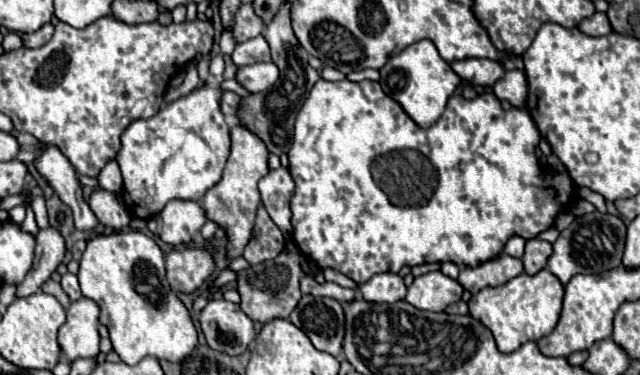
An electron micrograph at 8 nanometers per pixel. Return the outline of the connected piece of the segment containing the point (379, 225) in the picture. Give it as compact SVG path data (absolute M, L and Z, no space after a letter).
M318 80L304 102L298 118L296 118L296 132L294 132L294 144L288 152L290 158L290 174L296 182L296 190L290 202L292 208L292 228L294 228L294 242L298 244L300 252L310 260L314 260L320 268L334 268L358 284L368 282L374 274L380 272L400 272L402 266L418 266L424 262L454 262L456 266L468 266L474 268L482 262L494 260L504 252L504 246L510 236L522 236L524 240L536 238L540 232L546 232L554 226L556 216L564 208L564 202L558 198L561 188L572 188L574 182L570 180L568 172L557 172L549 168L543 168L538 162L535 148L541 140L541 135L534 120L528 116L524 108L512 108L502 112L500 100L496 100L494 94L480 94L474 100L464 100L462 96L450 96L448 106L442 114L442 118L428 130L416 128L412 120L404 114L400 104L396 104L392 98L388 98L378 82L326 82Z

